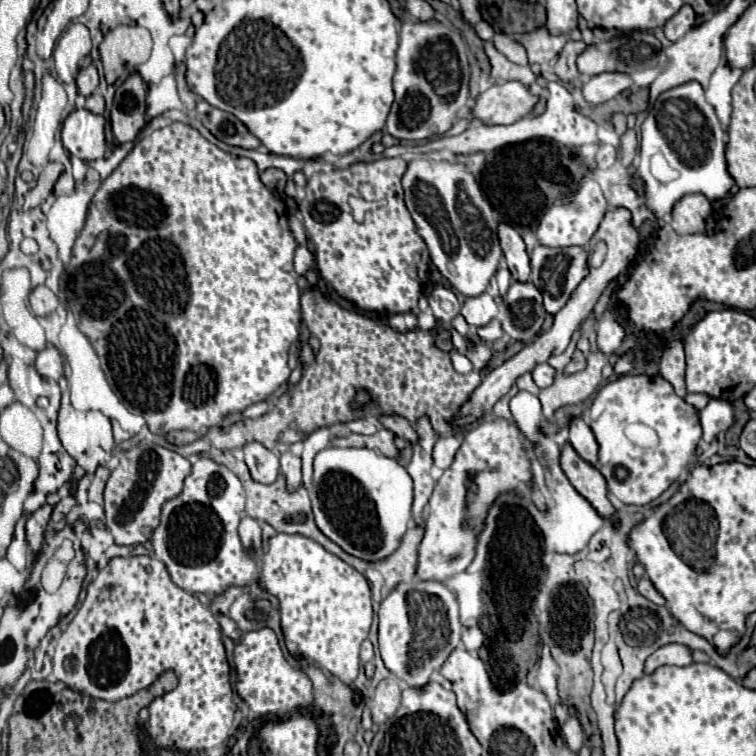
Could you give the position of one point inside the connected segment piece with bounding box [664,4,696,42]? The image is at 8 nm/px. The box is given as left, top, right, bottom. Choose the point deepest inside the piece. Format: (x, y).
(679, 24)

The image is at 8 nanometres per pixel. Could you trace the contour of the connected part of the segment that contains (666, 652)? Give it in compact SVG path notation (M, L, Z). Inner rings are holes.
M666 644L658 648L654 654L648 656L646 660L646 674L654 672L658 666L664 664L674 664L674 666L688 666L692 662L692 650L686 648L684 644Z

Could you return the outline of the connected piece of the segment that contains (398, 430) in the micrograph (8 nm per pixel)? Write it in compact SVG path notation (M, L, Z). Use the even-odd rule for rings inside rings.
M382 416L382 418L380 418L380 424L382 424L384 428L388 428L388 430L392 430L398 438L404 438L406 442L410 442L412 446L418 442L416 428L414 428L408 420L404 420L404 418L400 418L400 416Z

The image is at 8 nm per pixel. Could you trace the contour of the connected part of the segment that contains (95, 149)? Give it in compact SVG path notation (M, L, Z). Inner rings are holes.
M74 110L62 124L62 144L72 156L84 162L104 158L106 154L104 126L106 126L104 116L86 110Z

